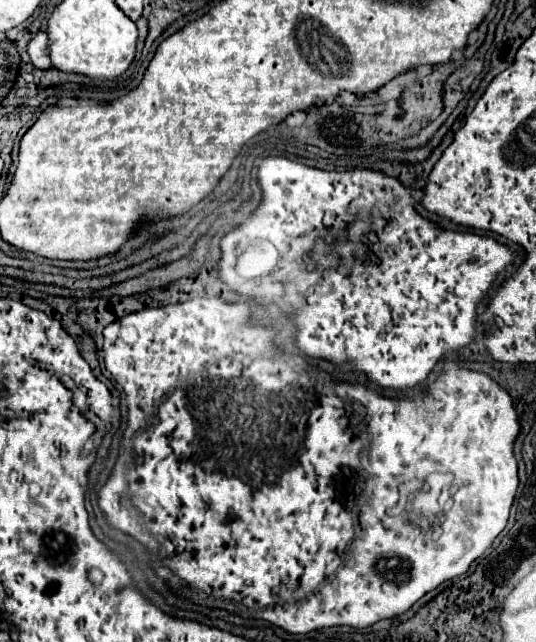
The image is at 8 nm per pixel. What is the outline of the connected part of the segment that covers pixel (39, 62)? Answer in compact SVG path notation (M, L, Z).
M36 32L36 36L30 40L28 44L28 54L30 54L30 60L36 68L50 68L50 56L48 56L48 36L46 32Z

